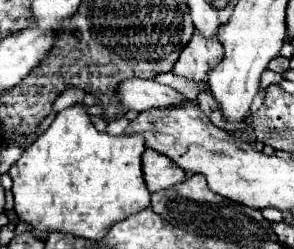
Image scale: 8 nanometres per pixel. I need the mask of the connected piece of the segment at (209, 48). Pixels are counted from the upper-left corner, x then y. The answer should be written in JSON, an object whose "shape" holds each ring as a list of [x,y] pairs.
{"shape":[[[194,32],[192,40],[176,60],[172,74],[202,82],[206,80],[212,66],[216,66],[222,60],[222,54],[224,48],[216,38],[204,38],[200,32]]]}

